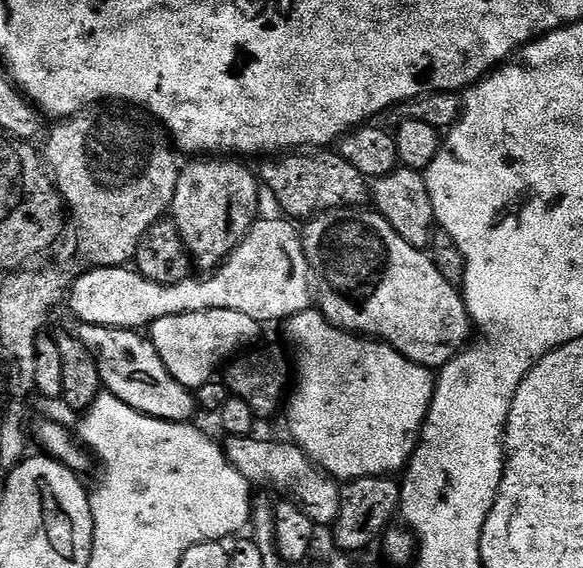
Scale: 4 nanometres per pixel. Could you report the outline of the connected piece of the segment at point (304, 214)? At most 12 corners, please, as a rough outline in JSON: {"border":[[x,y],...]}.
{"border":[[335,150],[279,154],[259,169],[284,217],[306,222],[369,200]]}

